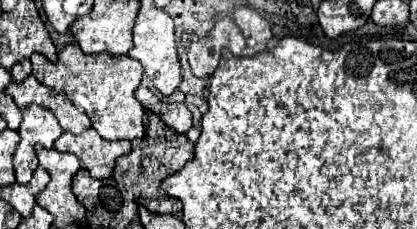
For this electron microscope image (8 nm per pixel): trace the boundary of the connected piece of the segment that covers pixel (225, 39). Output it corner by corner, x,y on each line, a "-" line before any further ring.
221,18
207,36
191,42
189,46
189,66
199,78
209,78
221,60
221,50
229,48
235,56
241,56
245,48
245,38
231,18

